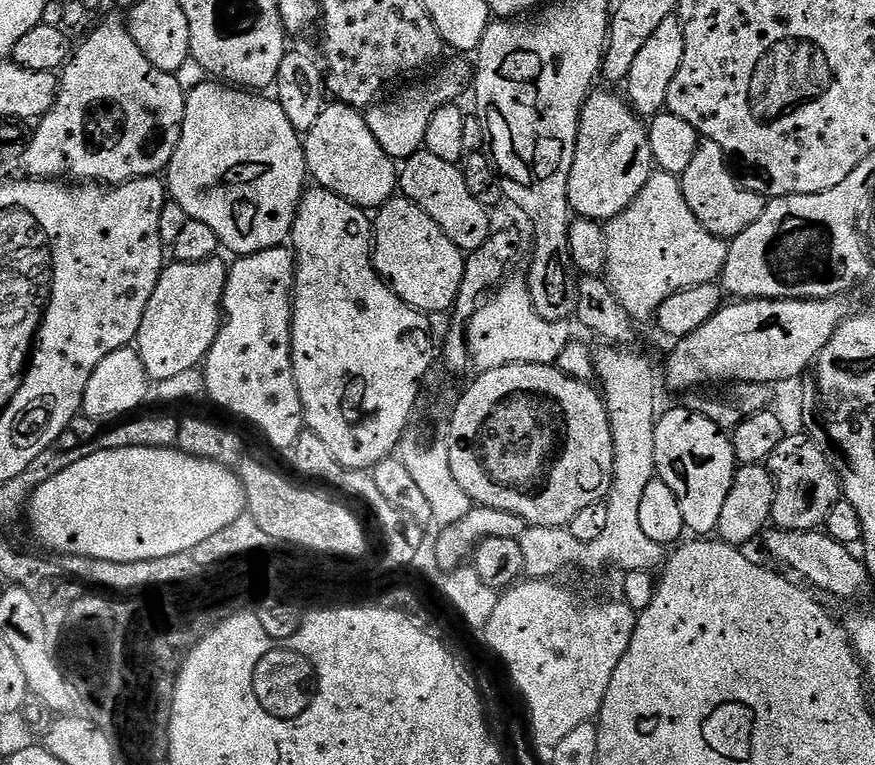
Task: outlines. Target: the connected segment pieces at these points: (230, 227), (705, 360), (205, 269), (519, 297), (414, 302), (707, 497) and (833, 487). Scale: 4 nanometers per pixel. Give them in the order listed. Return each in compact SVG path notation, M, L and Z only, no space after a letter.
M205 82L198 85L197 88L188 90L184 97L186 110L184 111L182 134L178 146L174 150L174 158L168 163L166 169L167 195L176 200L178 206L182 206L182 210L186 210L188 219L206 222L206 226L210 226L210 230L214 230L214 234L218 234L221 245L225 249L229 248L230 251L236 252L237 257L281 247L291 237L294 218L298 214L300 200L303 198L306 185L310 180L301 133L296 132L294 126L290 126L290 118L286 118L286 110L282 110L280 103L275 98L268 97L267 100L264 96L267 95L257 94L252 90L241 90L223 82Z
M847 297L834 299L800 300L745 300L725 305L706 325L677 341L668 356L668 384L684 394L701 386L716 386L721 382L764 383L779 386L783 380L796 380L811 369L836 329L852 312Z
M213 258L206 262L172 262L160 273L134 341L149 381L174 378L182 370L197 367L207 356L220 332L228 270L227 263Z
M523 277L513 278L501 283L488 298L490 300L477 307L466 326L468 357L477 373L500 369L508 364L553 365L571 343L570 324L542 318L534 310L527 281Z
M393 198L374 216L374 251L372 261L385 282L411 308L433 314L455 305L464 281L465 253L413 200Z
M677 406L661 415L654 430L654 462L656 476L678 498L682 522L693 537L708 538L716 532L726 494L736 477L736 455L729 433L720 429L709 418Z
M785 435L784 440L778 442L778 450L774 450L774 454L766 461L776 487L771 523L784 532L817 531L827 521L830 510L842 499L840 479L826 454L807 435L799 435Z

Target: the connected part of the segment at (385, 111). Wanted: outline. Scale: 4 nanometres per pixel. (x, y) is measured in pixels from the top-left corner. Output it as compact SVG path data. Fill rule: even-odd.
M452 64L449 68L442 69L429 84L408 88L405 92L398 93L393 100L384 98L373 104L367 109L366 119L374 138L378 138L378 146L382 146L382 150L386 150L386 154L390 154L397 162L403 162L415 152L421 151L426 138L426 126L430 126L434 110L453 103L463 84L464 76L460 73L459 66Z

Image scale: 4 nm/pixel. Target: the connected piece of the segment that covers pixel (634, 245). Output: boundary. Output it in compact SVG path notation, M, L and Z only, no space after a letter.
M659 170L653 171L646 186L642 186L638 198L634 198L634 202L630 202L630 206L622 210L622 214L607 221L604 233L608 255L606 279L618 302L622 302L624 309L636 322L651 321L662 302L666 302L666 298L678 294L683 288L713 283L723 273L728 257L728 244L721 237L710 234L710 230L706 230L706 226L698 222L694 210L690 210L682 194L679 179Z

